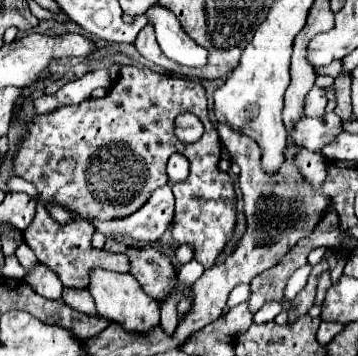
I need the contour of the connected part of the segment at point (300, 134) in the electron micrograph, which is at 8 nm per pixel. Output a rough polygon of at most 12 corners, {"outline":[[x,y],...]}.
{"outline":[[336,113],[302,117],[294,141],[322,151],[342,133]]}

